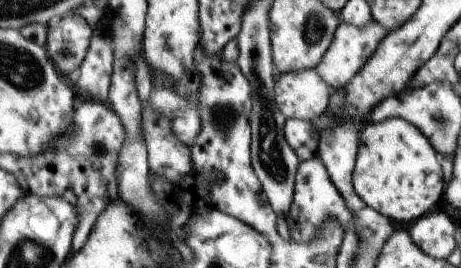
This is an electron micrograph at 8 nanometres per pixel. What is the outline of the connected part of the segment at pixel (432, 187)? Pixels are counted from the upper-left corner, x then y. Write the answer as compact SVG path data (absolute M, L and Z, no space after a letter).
M387 118L382 122L368 120L362 124L358 134L351 182L354 192L366 205L394 222L412 222L427 212L439 207L445 188L440 171L440 160L436 150L422 133L409 122L399 118Z

